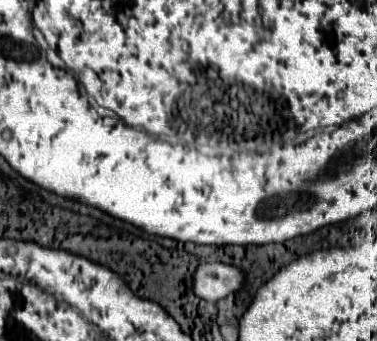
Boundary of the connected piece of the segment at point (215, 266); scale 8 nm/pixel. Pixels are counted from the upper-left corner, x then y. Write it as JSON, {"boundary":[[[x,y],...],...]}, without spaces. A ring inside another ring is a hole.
{"boundary":[[[204,263],[198,265],[192,275],[192,289],[196,297],[204,301],[218,301],[228,293],[238,291],[242,285],[242,273],[224,263]]]}

